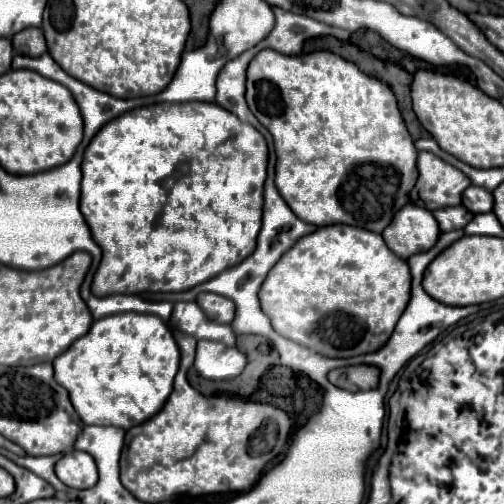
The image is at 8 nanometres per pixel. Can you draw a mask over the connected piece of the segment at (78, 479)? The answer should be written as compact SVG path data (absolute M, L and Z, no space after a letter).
M70 451L56 463L58 479L72 489L90 489L98 483L98 469L92 455Z

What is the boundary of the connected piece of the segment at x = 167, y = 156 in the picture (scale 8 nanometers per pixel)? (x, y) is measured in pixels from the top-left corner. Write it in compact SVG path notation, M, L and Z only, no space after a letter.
M156 103L148 107L138 107L114 119L114 123L106 123L92 139L84 153L82 163L82 197L80 211L92 231L94 241L102 249L102 263L94 275L92 291L94 295L114 295L114 293L180 293L188 291L214 275L220 275L224 269L234 267L246 259L256 247L256 235L262 227L262 191L266 181L268 167L268 145L260 131L242 123L230 111L218 107L216 103Z

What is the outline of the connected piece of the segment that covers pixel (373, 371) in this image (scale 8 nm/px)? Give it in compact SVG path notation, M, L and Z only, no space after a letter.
M352 365L328 373L328 381L346 391L364 391L378 387L380 371L374 365Z

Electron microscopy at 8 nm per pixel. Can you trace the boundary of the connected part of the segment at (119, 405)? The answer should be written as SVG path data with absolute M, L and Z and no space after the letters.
M118 313L94 321L84 337L54 359L54 373L68 389L84 425L114 425L128 431L164 407L178 365L178 345L158 315Z

